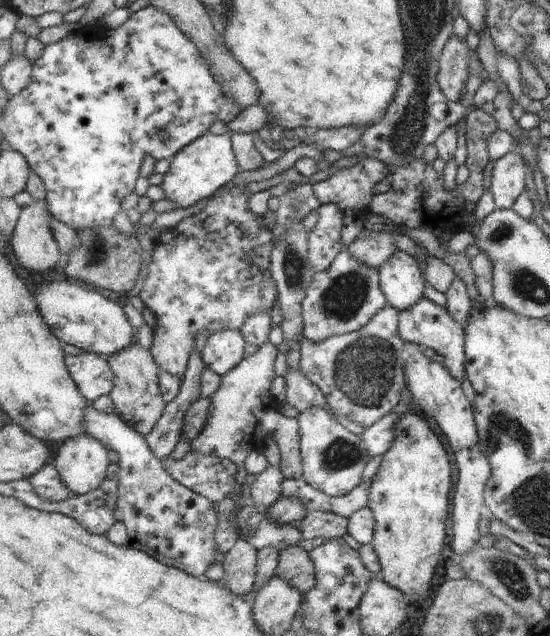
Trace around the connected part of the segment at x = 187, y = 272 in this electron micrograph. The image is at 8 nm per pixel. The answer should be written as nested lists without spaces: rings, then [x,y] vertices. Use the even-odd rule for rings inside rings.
[[[246,185],[221,188],[219,194],[207,200],[203,210],[183,218],[174,228],[163,231],[161,239],[154,242],[152,261],[139,296],[145,307],[157,317],[150,348],[154,359],[161,370],[181,379],[187,372],[191,352],[195,350],[195,334],[203,330],[211,334],[241,330],[255,312],[270,314],[273,306],[280,306],[278,285],[271,274],[273,236],[271,230],[264,227],[262,216],[249,210],[247,200],[251,194],[244,193]]]

